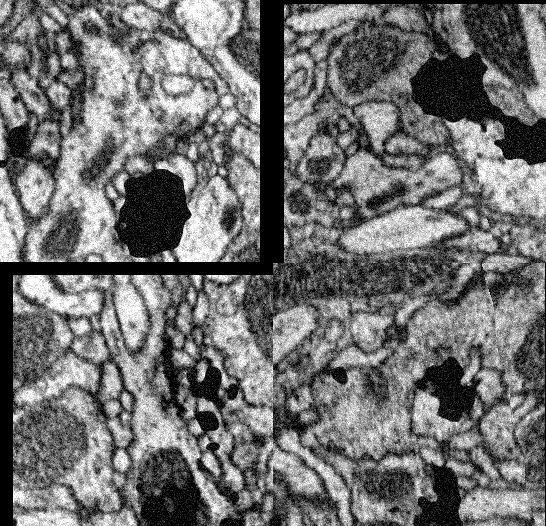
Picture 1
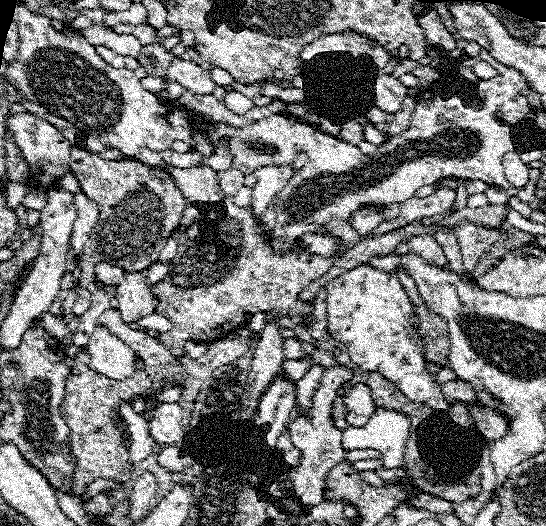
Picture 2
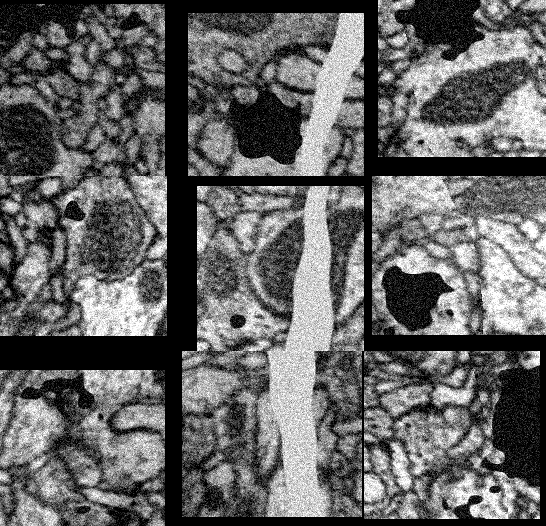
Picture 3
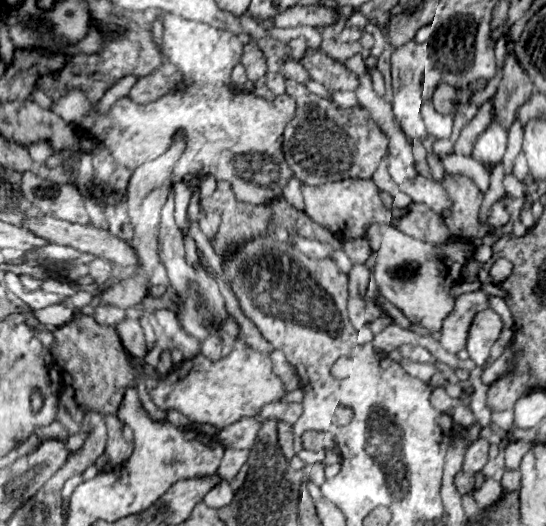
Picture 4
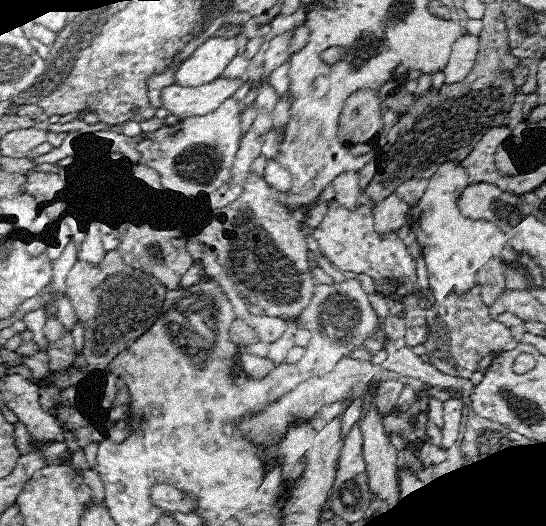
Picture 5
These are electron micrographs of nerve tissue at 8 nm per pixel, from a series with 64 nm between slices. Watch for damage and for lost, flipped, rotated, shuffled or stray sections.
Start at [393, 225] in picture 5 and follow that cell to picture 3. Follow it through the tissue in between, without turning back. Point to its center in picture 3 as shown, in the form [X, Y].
[467, 255]

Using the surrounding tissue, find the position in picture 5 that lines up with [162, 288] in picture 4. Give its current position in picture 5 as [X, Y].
[355, 347]

